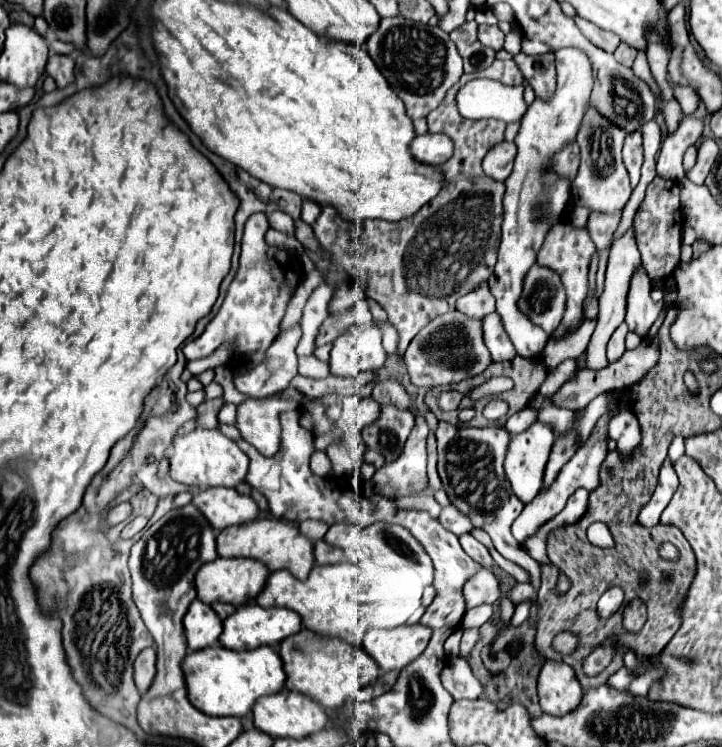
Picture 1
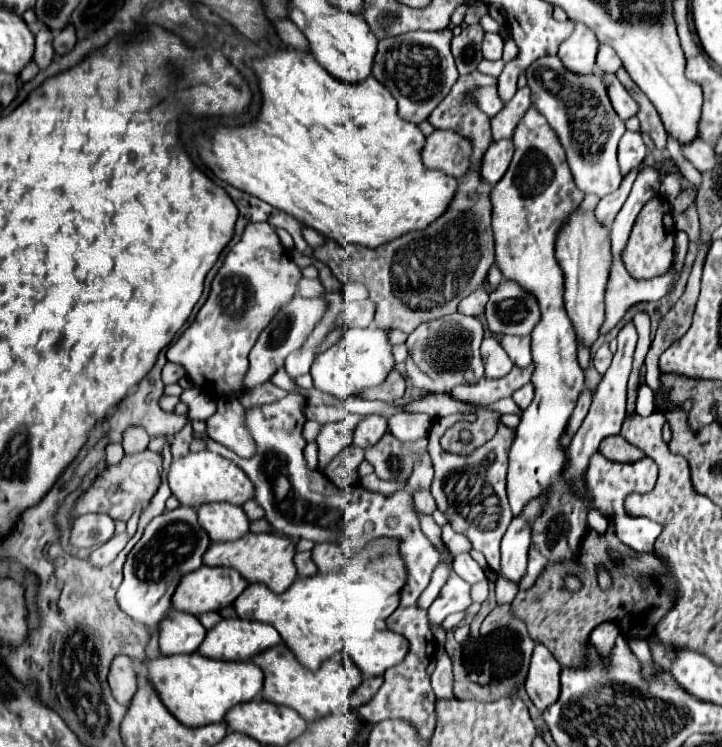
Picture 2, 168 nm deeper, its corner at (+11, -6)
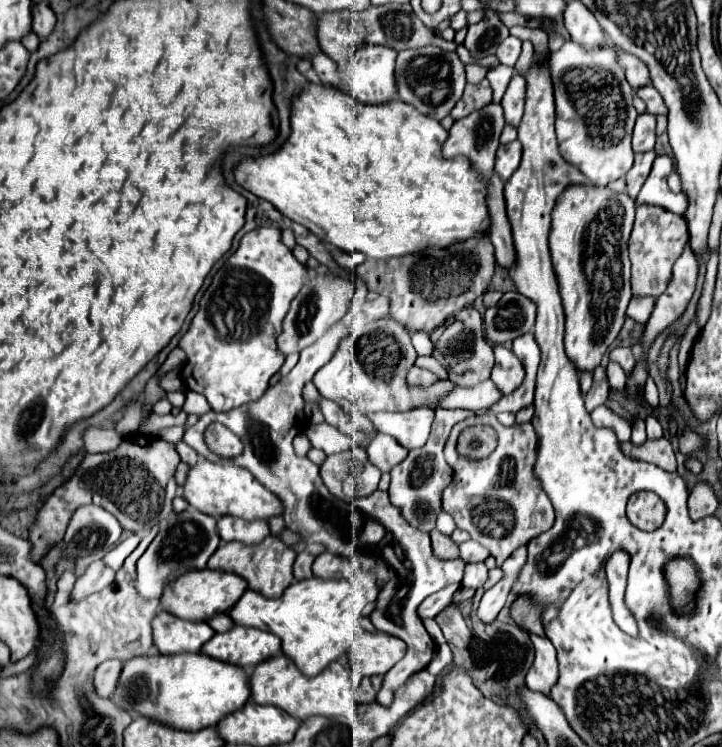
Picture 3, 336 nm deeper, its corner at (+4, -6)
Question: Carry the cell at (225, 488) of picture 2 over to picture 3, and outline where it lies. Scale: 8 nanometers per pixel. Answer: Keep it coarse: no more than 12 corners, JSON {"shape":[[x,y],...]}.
{"shape":[[203,457],[183,499],[215,519],[281,515],[279,499],[245,467]]}

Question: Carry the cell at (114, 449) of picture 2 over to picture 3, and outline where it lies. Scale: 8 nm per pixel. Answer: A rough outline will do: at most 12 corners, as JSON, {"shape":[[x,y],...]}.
{"shape":[[115,429],[85,431],[87,453],[107,453],[123,443]]}

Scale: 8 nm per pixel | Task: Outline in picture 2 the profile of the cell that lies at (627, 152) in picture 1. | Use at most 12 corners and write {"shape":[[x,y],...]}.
{"shape":[[626,131],[618,147],[622,175],[640,167],[646,145],[638,131]]}

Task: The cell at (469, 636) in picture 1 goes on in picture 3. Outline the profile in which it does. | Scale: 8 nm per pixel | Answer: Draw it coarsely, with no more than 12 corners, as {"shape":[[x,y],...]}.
{"shape":[[457,585],[429,595],[419,605],[419,617],[437,617],[453,603]]}

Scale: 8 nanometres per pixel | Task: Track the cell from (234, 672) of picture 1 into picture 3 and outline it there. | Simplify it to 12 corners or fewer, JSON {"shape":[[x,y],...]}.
{"shape":[[201,653],[125,661],[111,697],[183,731],[251,697],[243,667]]}

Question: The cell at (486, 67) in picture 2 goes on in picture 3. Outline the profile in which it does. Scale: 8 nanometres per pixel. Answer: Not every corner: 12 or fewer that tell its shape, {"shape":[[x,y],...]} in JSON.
{"shape":[[471,63],[465,67],[467,81],[481,83],[489,67]]}

